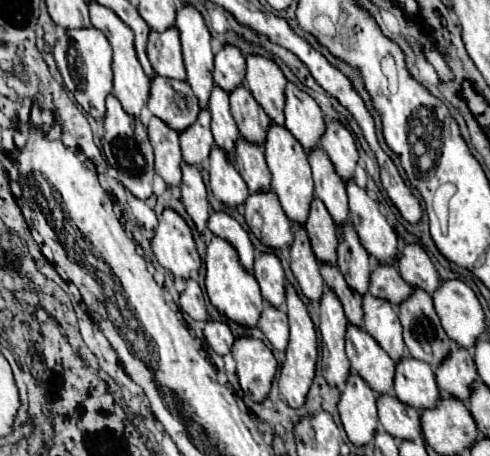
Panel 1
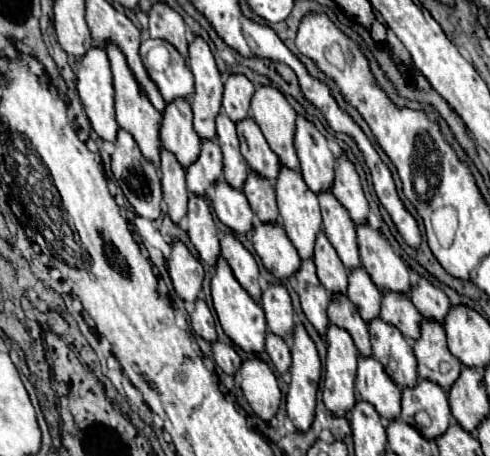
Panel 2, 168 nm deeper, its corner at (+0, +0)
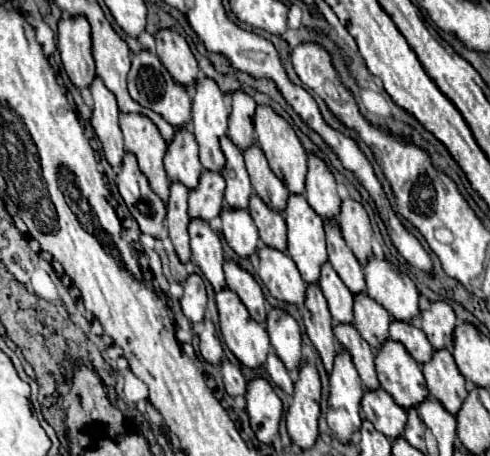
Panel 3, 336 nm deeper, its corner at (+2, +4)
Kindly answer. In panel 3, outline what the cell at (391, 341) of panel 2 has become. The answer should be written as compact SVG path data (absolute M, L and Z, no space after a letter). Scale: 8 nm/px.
M393 339L385 341L375 353L375 365L381 387L405 411L417 409L429 397L419 363L401 343Z

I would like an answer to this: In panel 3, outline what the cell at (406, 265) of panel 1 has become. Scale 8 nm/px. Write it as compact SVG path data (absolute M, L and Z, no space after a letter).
M431 303L429 311L421 311L419 325L435 351L453 349L453 327L457 325L457 319L447 303Z

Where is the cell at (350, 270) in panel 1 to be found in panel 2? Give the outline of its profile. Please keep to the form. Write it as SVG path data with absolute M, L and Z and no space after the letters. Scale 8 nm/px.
M355 267L355 271L349 271L349 285L347 285L347 297L355 303L359 315L365 321L371 321L379 315L381 305L381 293L375 283L371 283L371 277L363 267Z

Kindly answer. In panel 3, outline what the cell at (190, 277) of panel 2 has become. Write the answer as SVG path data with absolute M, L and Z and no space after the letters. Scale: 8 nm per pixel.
M191 275L183 283L185 295L181 299L181 309L185 317L195 325L205 319L205 309L207 309L207 293L203 279L199 275Z

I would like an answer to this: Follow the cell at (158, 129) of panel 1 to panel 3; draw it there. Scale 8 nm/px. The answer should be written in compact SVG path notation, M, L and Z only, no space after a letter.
M171 183L171 197L167 203L167 229L169 239L173 241L175 253L181 263L191 261L191 249L189 249L189 213L187 213L187 197L189 191L181 183Z

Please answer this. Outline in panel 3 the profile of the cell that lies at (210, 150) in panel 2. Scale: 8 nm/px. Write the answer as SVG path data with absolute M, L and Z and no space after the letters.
M203 171L197 189L189 193L189 215L193 219L203 219L207 223L219 217L223 211L223 191L223 177L219 173Z

